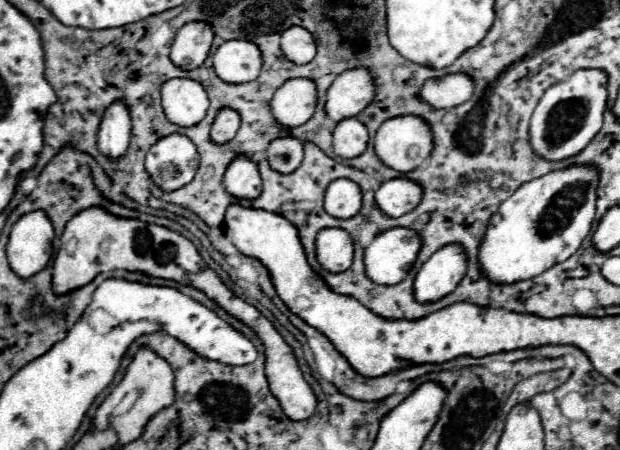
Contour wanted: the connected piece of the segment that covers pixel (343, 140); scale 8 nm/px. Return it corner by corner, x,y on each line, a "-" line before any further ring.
343,118
333,130
333,150
341,158
355,158
367,148
369,132
357,118

